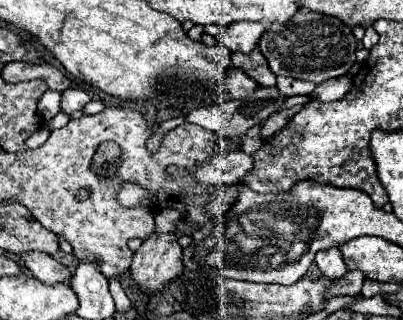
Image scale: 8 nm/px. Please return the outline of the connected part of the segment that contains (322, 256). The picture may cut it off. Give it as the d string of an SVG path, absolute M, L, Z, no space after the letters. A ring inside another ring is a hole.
M324 249L324 251L316 253L316 265L320 267L320 271L326 279L338 279L348 271L348 267L344 265L344 259L340 255L340 249Z

